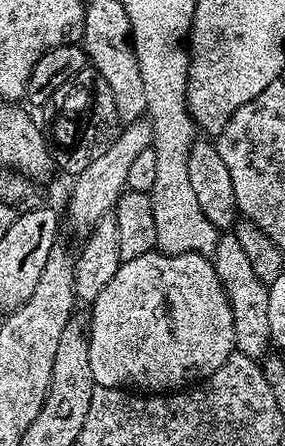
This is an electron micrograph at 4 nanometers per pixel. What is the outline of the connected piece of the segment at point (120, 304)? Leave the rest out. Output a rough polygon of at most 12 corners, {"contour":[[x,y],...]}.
{"contour":[[202,252],[120,263],[90,305],[101,388],[170,394],[235,351]]}

